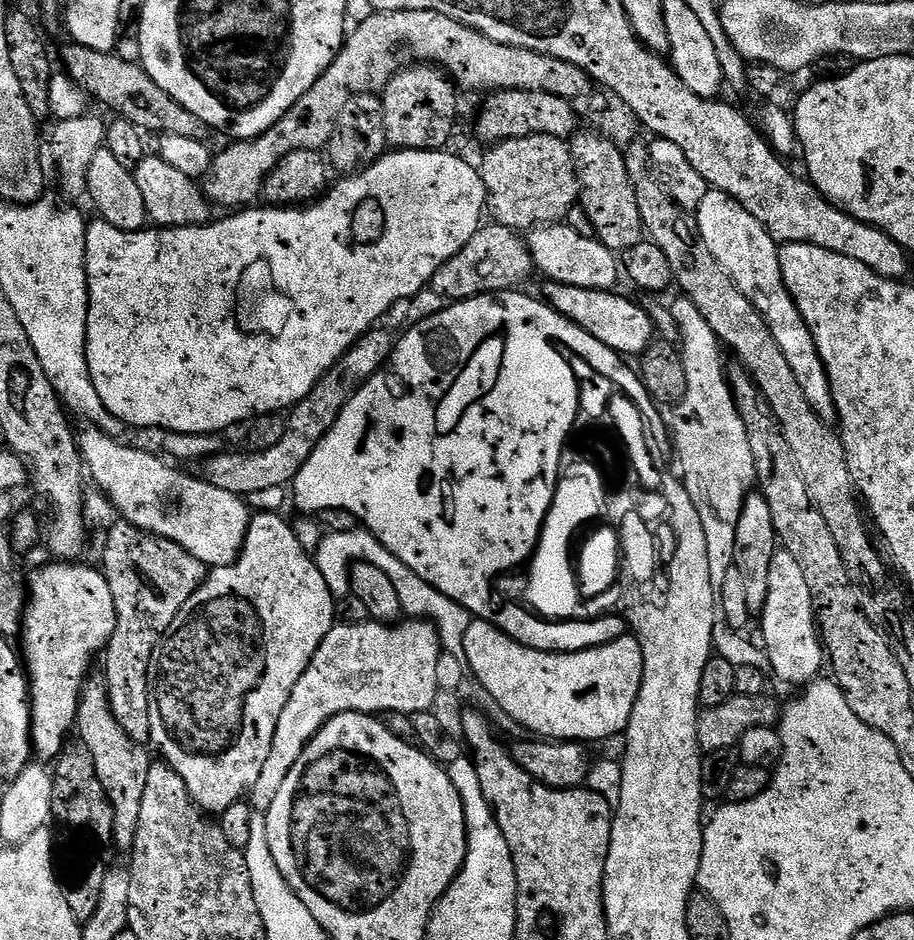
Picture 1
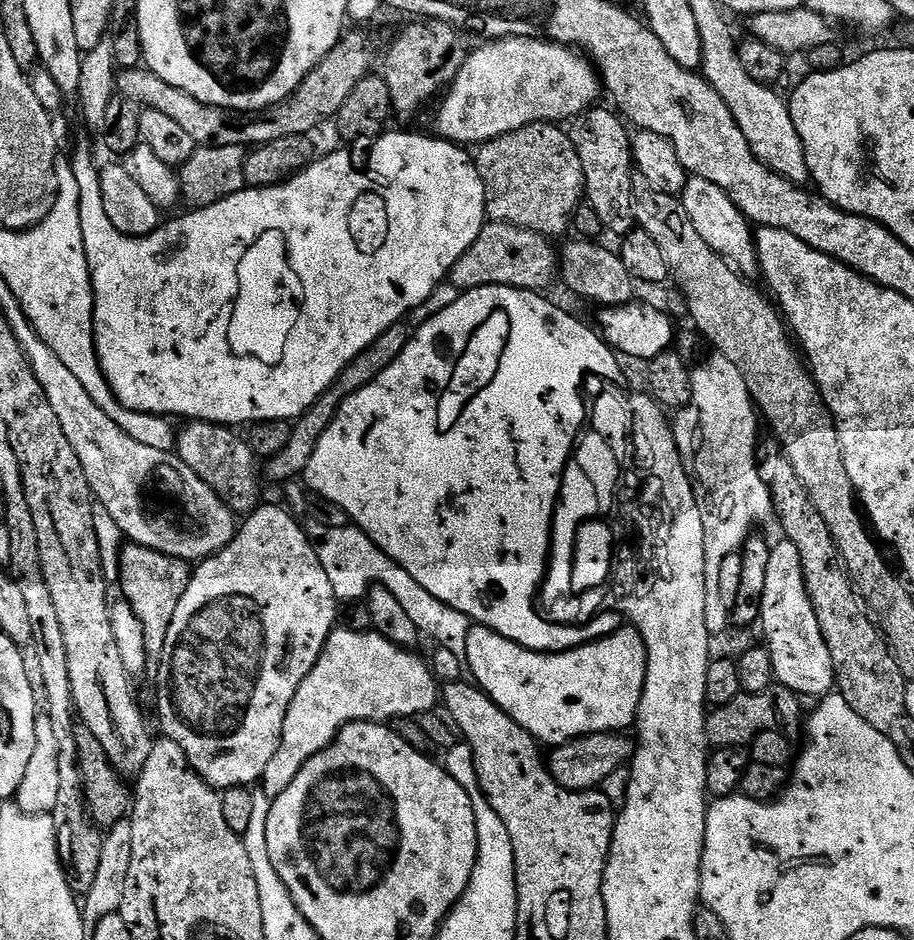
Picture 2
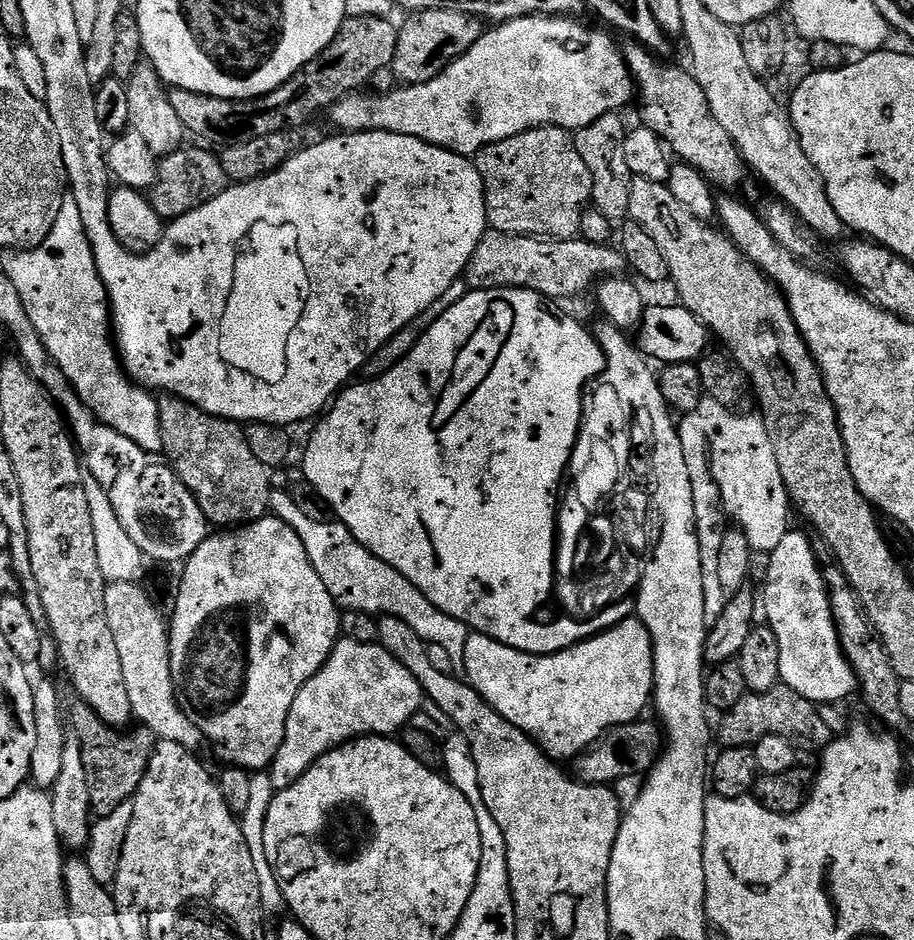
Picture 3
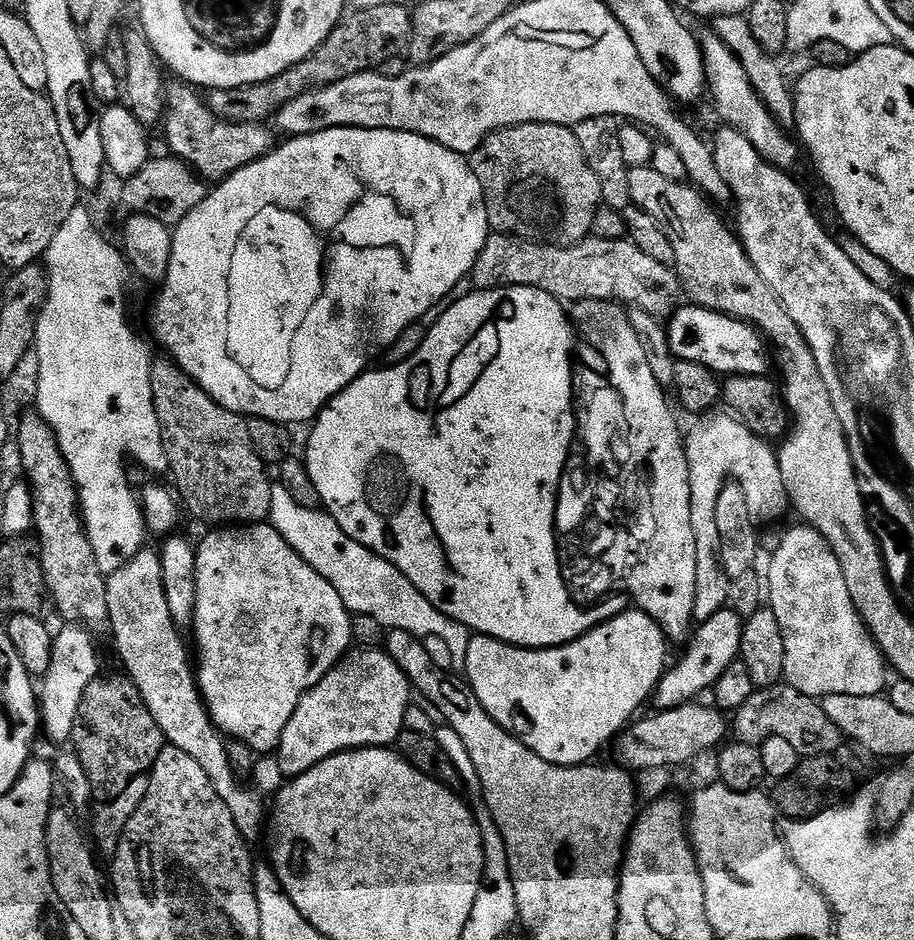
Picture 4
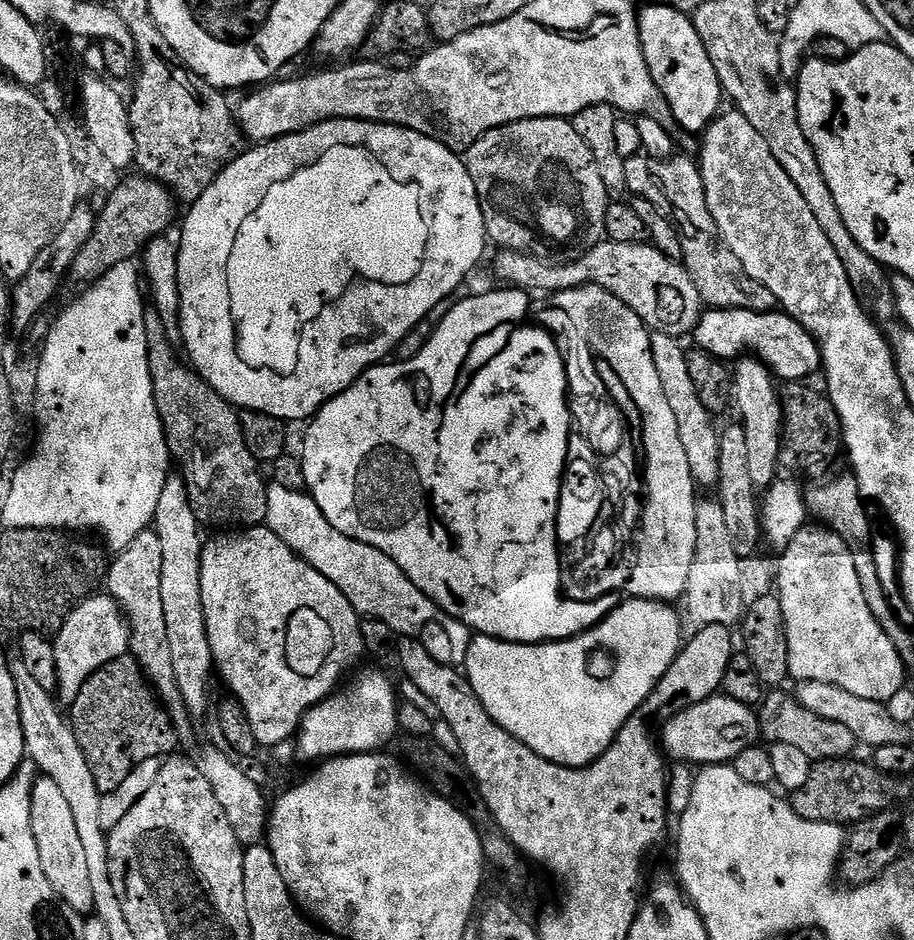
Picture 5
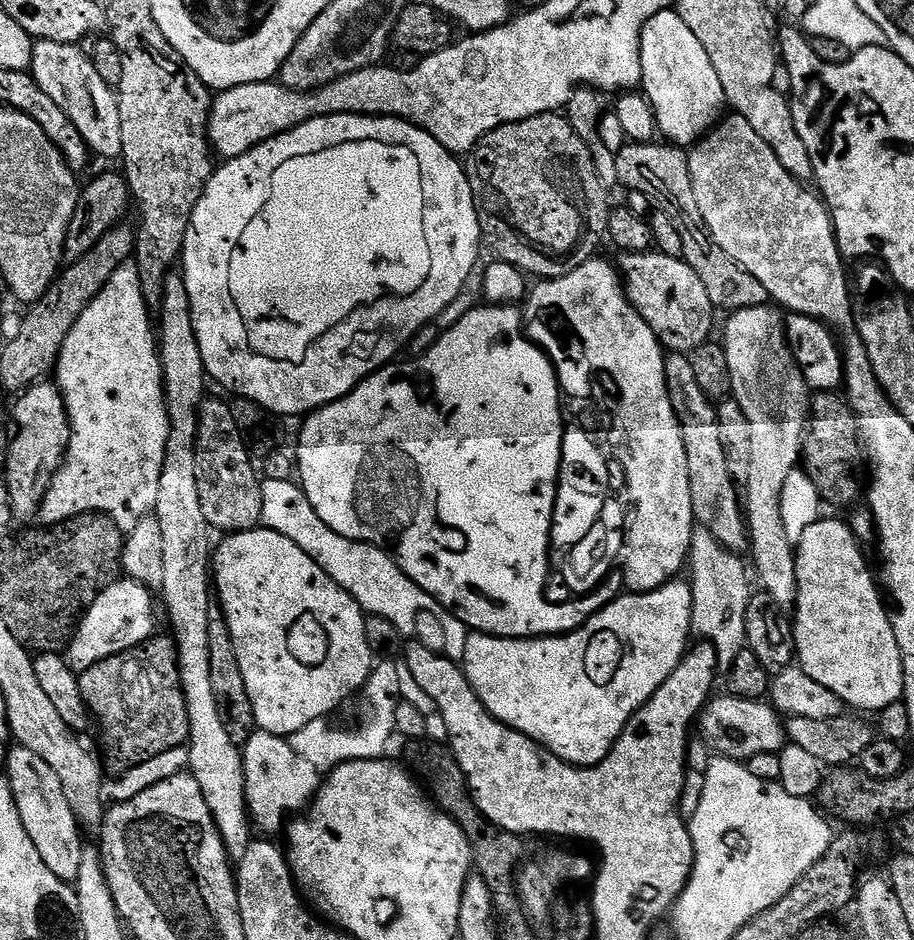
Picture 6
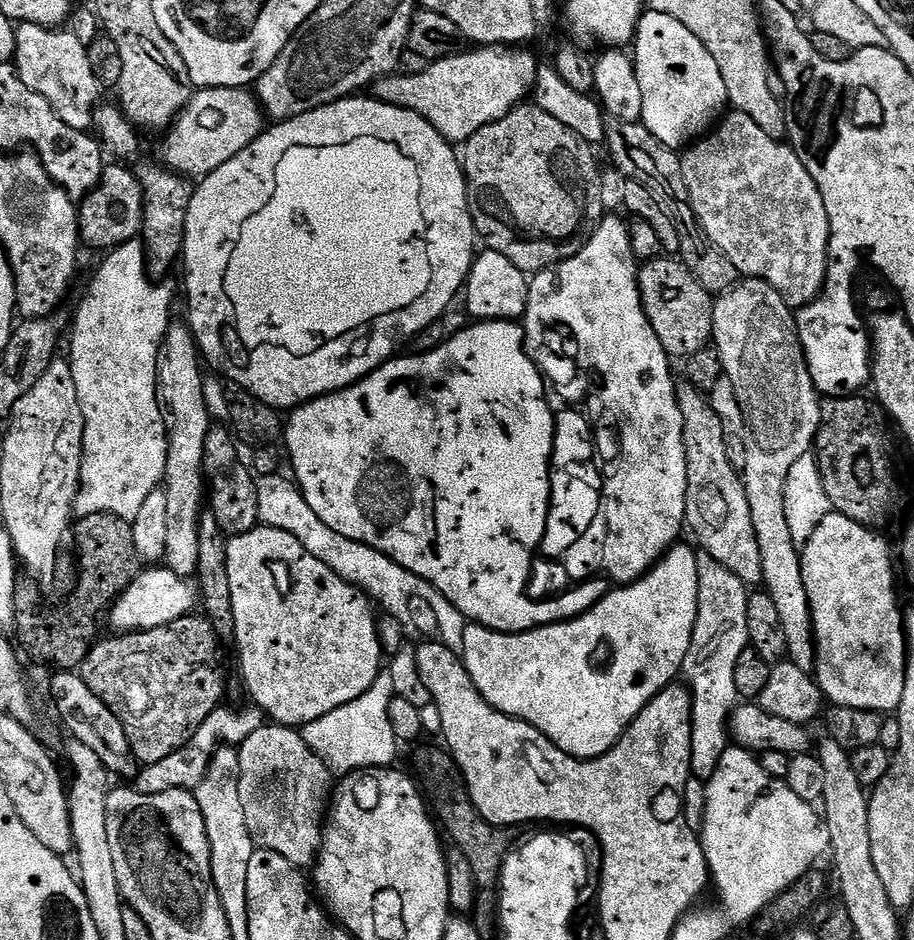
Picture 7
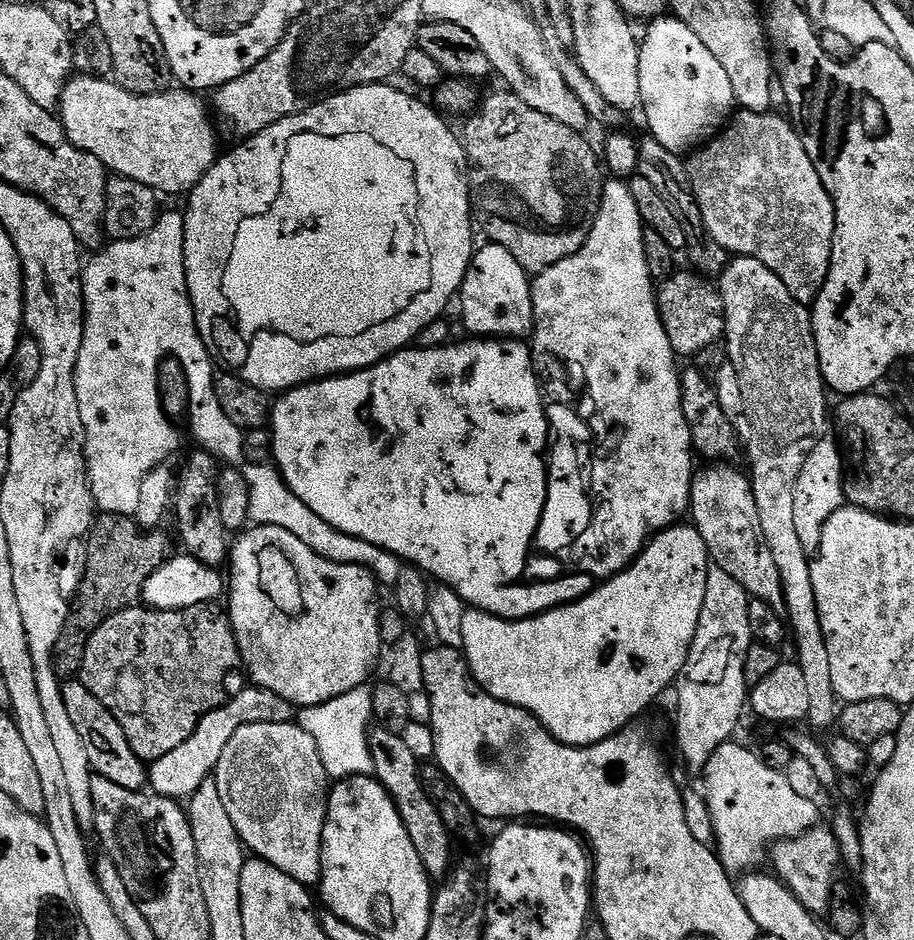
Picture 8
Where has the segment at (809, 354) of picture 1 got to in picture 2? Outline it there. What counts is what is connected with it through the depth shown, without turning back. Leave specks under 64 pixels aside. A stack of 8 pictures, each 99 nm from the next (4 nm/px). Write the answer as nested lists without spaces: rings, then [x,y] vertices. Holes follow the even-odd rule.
[[[689,176],[684,191],[680,193],[678,199],[683,204],[694,230],[702,234],[702,242],[706,242],[710,250],[717,252],[741,276],[745,278],[760,276],[753,225],[744,217],[742,210],[734,206],[734,202],[725,194],[722,186],[714,186],[714,182],[706,182],[706,178]]]

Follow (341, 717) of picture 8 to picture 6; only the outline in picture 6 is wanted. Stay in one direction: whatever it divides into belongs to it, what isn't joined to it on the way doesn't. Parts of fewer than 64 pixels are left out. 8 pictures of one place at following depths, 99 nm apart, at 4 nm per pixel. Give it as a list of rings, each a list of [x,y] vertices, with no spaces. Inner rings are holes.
[[[390,658],[381,660],[384,661],[375,663],[362,689],[362,718],[358,730],[346,731],[328,724],[330,722],[327,719],[316,719],[288,737],[293,749],[305,757],[321,774],[327,774],[348,761],[381,759],[387,753],[385,750],[395,733],[393,710],[400,699],[399,692],[396,691],[398,686],[397,663]]]

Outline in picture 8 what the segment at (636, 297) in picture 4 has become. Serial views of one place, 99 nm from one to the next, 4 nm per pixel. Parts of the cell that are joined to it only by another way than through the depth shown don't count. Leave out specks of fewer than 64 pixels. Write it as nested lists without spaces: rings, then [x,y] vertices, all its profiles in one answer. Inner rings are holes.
[[[673,271],[672,275],[663,281],[664,285],[659,285],[656,294],[656,308],[660,312],[662,326],[666,330],[666,338],[670,338],[670,346],[677,357],[695,357],[697,352],[701,352],[706,346],[717,343],[724,334],[724,303],[720,300],[720,293],[715,287],[712,288],[705,277],[695,271],[688,272]]]

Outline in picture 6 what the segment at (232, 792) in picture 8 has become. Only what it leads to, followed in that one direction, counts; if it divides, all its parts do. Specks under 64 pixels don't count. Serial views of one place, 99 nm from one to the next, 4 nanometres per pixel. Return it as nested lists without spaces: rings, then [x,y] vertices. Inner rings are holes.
[[[257,730],[243,744],[242,755],[248,814],[251,823],[259,831],[260,828],[264,831],[261,833],[272,834],[268,832],[276,832],[280,827],[281,831],[289,818],[303,813],[311,805],[316,793],[320,790],[321,772],[305,757],[298,754],[285,737]]]

